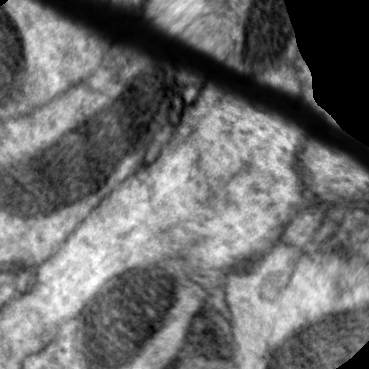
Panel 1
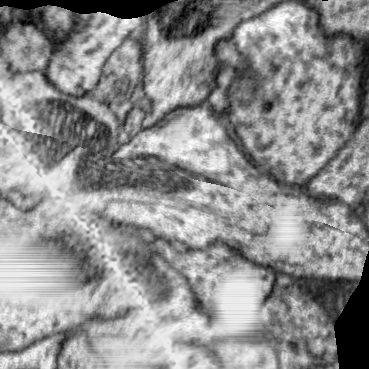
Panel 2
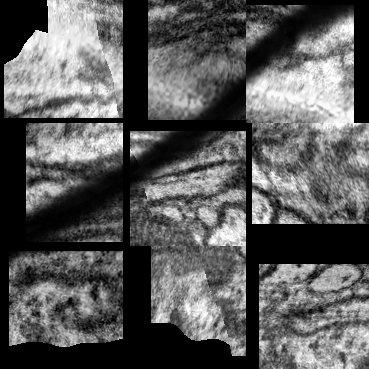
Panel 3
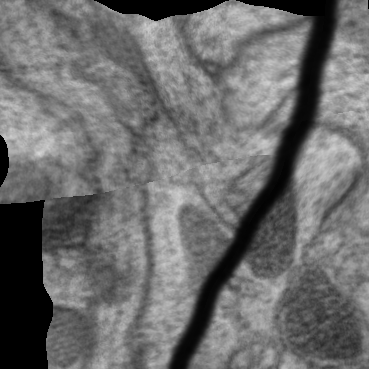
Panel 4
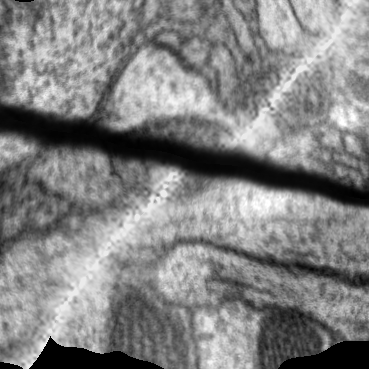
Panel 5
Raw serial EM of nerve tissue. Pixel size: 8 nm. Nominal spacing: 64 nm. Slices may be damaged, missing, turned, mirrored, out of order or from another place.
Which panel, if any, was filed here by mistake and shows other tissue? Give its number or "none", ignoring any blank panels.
3

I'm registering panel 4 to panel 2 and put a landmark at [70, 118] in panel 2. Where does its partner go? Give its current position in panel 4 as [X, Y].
[337, 307]

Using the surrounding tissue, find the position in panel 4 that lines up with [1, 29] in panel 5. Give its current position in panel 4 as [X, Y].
[349, 26]

